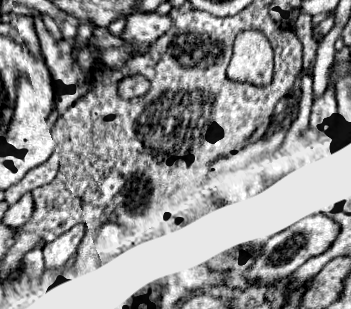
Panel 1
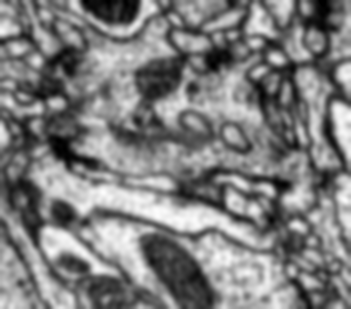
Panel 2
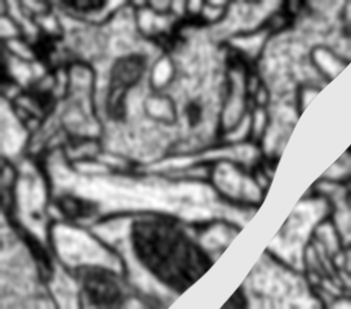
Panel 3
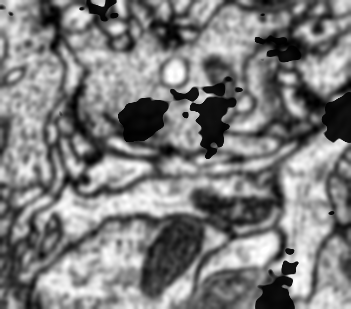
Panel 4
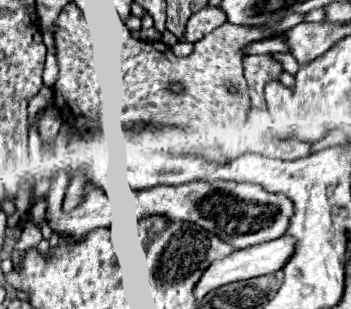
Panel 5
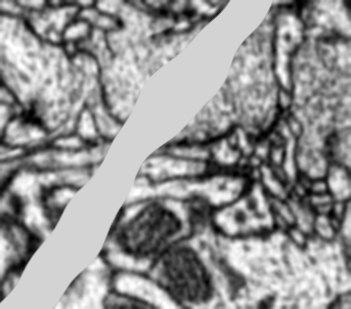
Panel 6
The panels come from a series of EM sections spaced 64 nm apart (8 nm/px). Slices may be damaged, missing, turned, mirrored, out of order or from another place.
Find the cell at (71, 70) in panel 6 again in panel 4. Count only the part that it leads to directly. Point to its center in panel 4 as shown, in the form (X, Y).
(324, 74)

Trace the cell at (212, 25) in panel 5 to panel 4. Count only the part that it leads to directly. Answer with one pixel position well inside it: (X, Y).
(200, 13)

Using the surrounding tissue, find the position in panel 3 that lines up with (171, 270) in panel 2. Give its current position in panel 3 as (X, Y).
(174, 266)

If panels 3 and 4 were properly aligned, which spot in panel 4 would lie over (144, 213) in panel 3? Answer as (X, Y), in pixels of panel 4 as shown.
(194, 217)

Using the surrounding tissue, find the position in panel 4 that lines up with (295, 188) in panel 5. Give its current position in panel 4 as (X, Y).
(275, 185)

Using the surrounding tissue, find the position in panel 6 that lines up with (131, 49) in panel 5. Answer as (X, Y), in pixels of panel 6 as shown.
(237, 65)

